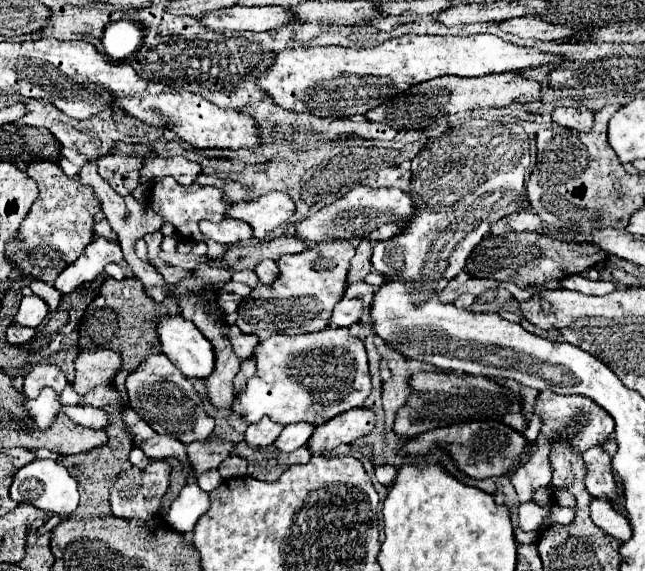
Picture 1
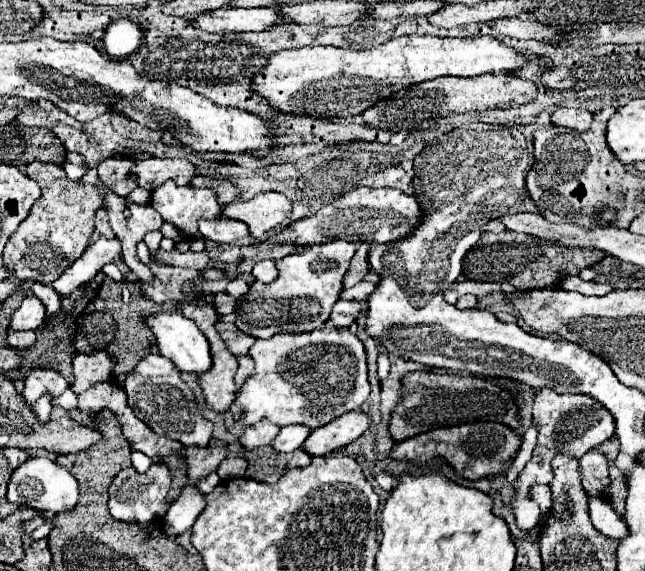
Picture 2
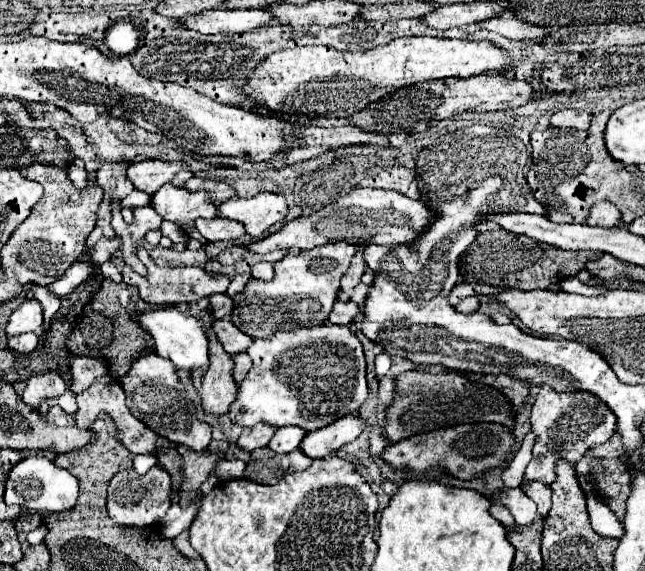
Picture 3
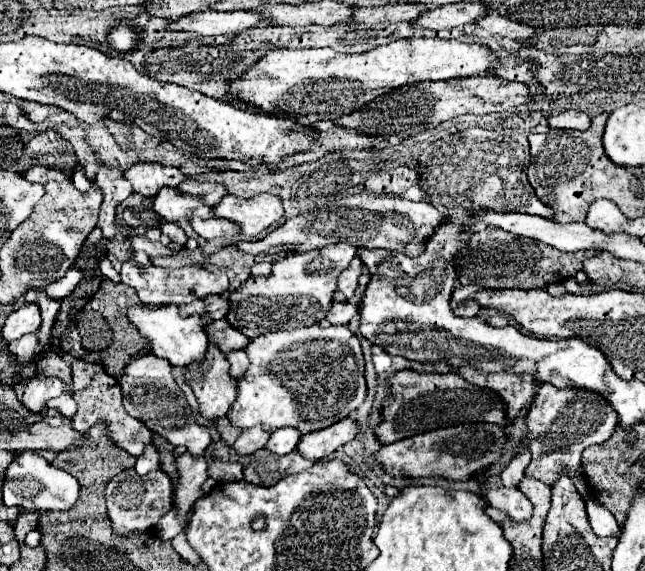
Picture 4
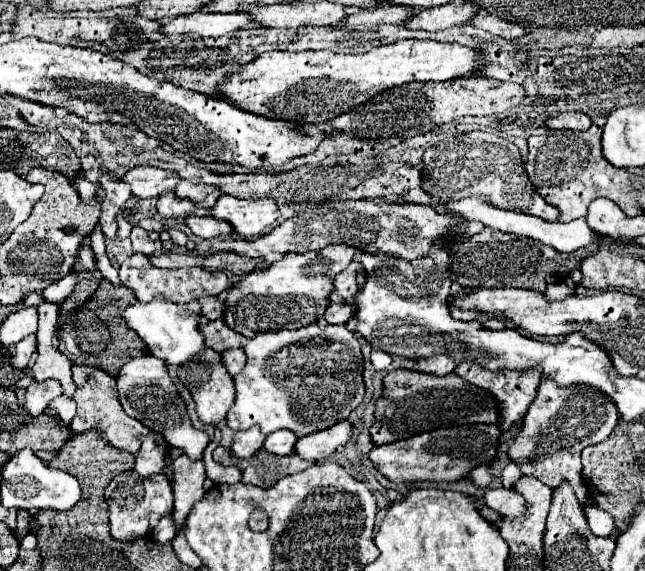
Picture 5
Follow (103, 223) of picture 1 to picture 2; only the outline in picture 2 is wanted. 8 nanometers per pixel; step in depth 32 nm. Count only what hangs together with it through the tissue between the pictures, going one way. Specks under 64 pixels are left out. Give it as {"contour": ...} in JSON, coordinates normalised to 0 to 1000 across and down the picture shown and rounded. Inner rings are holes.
{"contour":[[[155,364],[155,368],[149,371],[149,403],[152,403],[158,413],[164,413],[164,417],[177,417],[177,403],[174,403],[171,392],[167,392],[167,371],[164,371],[161,364]]]}

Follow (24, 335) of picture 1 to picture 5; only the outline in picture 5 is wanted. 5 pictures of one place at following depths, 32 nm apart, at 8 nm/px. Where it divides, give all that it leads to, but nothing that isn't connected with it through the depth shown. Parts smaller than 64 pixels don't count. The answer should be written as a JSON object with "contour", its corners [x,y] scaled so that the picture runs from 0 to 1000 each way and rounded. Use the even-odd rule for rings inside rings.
{"contour":[[[43,588],[40,595],[34,595],[34,599],[22,602],[22,609],[16,609],[16,616],[12,616],[16,641],[25,648],[37,648],[50,634],[53,620],[56,620],[56,588]]]}

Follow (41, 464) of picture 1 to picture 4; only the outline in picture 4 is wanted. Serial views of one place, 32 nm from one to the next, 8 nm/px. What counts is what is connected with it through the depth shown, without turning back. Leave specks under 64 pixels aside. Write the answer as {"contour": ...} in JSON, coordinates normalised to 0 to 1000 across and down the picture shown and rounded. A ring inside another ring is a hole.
{"contour":[[[37,788],[31,792],[16,816],[6,827],[6,851],[3,851],[3,879],[9,886],[28,886],[37,893],[56,893],[56,897],[71,897],[71,893],[109,893],[124,865],[124,848],[121,841],[81,816],[78,809],[71,809],[65,799],[59,799],[50,788]]]}

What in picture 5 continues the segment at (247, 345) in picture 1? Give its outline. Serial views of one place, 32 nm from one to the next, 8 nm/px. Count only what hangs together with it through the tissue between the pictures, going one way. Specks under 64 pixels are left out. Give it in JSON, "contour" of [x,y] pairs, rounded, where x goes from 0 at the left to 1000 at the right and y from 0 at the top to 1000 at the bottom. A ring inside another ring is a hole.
{"contour":[[[329,560],[329,564],[313,564],[310,567],[310,585],[316,588],[316,606],[335,613],[335,616],[347,616],[353,609],[372,609],[378,606],[381,592],[363,585],[363,578],[350,574],[347,560]]]}

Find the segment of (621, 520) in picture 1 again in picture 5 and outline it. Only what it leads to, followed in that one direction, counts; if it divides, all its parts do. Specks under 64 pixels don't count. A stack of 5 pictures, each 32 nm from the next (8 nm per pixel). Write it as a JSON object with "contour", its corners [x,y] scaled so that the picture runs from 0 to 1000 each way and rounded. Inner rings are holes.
{"contour":[[[915,879],[909,883],[905,900],[909,900],[915,928],[924,939],[946,939],[946,935],[952,935],[952,918],[949,918],[949,904],[946,900],[933,897],[930,890],[921,890],[921,883],[915,883]]]}

